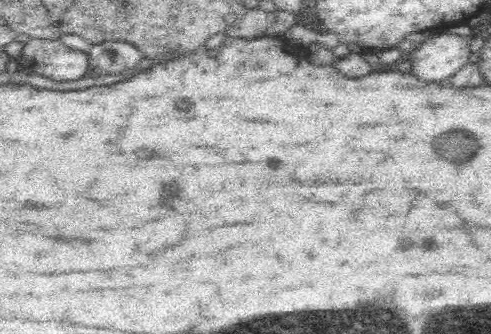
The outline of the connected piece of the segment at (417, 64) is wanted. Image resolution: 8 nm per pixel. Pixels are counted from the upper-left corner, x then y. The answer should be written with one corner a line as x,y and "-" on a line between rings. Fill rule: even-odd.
439,32
410,51
413,59
412,74
421,76
426,82
446,81
469,62
470,37

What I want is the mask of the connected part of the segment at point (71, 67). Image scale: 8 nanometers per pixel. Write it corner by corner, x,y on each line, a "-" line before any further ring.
31,38
16,57
18,70
56,80
80,80
92,70
89,53
69,48
59,39

